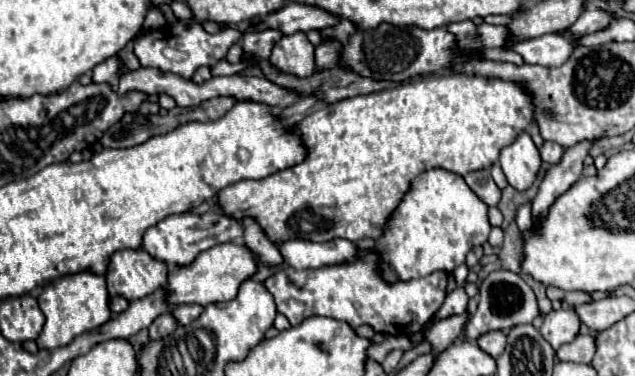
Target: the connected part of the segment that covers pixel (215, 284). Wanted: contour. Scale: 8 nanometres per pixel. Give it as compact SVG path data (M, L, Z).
M227 242L227 244L217 244L205 252L201 252L191 264L187 266L173 266L167 274L167 284L165 292L169 298L169 306L175 308L179 304L213 304L213 302L225 302L233 300L237 296L237 288L241 286L243 280L251 278L257 272L257 258L253 252L249 252L245 246Z

